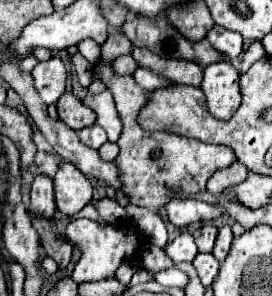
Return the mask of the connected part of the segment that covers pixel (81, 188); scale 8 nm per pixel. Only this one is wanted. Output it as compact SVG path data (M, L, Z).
M63 163L53 179L55 185L55 203L57 209L71 217L79 213L91 201L91 183L87 177L71 163Z

